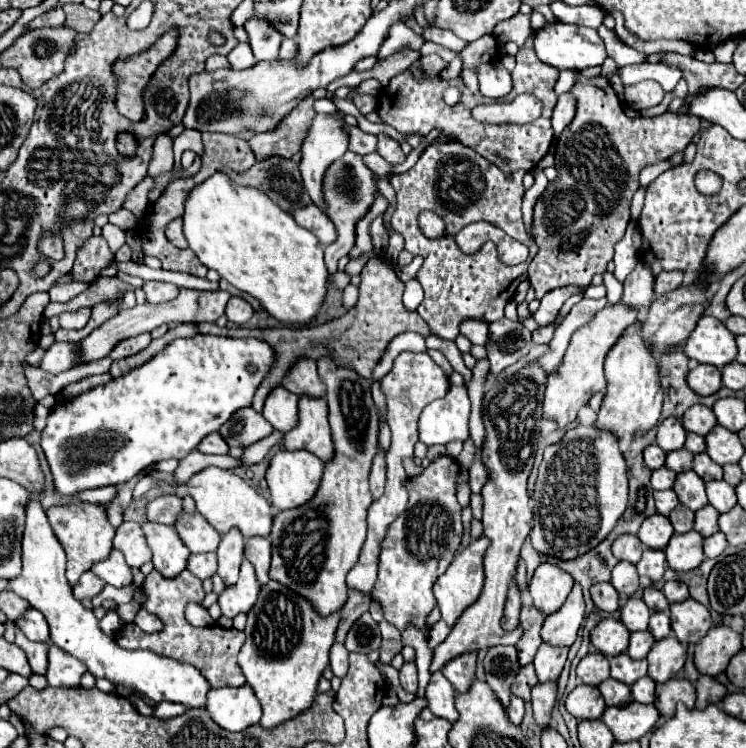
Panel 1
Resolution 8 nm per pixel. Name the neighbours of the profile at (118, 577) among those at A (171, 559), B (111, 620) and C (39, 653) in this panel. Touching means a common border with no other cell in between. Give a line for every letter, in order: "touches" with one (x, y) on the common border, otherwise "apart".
A: apart
B: apart
C: apart

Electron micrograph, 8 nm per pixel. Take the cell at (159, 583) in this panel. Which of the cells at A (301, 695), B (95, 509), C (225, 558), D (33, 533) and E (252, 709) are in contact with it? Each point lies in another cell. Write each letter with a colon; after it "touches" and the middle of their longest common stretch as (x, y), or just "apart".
A: touches (237, 657)
B: apart
C: apart
D: touches (165, 656)
E: touches (228, 686)

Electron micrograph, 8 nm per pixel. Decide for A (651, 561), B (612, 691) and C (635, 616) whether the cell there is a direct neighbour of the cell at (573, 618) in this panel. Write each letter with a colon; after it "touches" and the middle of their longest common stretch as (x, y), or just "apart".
A: apart
B: apart
C: apart

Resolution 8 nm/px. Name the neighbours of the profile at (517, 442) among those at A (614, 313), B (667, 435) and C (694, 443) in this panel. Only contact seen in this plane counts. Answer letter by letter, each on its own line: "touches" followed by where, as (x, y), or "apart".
A: touches (543, 397)
B: apart
C: apart

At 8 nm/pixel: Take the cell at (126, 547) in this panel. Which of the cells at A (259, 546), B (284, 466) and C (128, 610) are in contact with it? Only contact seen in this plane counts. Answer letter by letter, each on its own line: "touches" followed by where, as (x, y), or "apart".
A: apart
B: apart
C: apart

